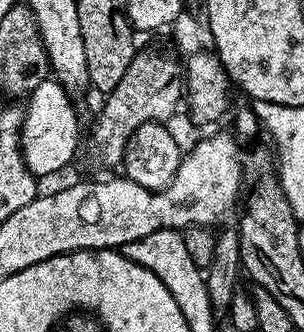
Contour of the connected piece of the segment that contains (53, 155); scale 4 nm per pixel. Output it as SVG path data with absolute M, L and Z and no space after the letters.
M49 78L41 82L27 98L29 106L24 111L20 140L27 169L37 178L57 173L75 154L79 142L79 120L69 96L68 89L59 81Z

